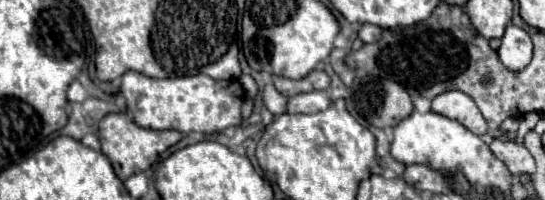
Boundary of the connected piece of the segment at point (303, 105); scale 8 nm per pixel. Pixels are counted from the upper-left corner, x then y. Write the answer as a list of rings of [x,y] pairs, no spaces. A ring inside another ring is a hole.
[[[326,91],[298,93],[288,99],[288,113],[318,113],[330,105],[332,105],[332,101]]]

